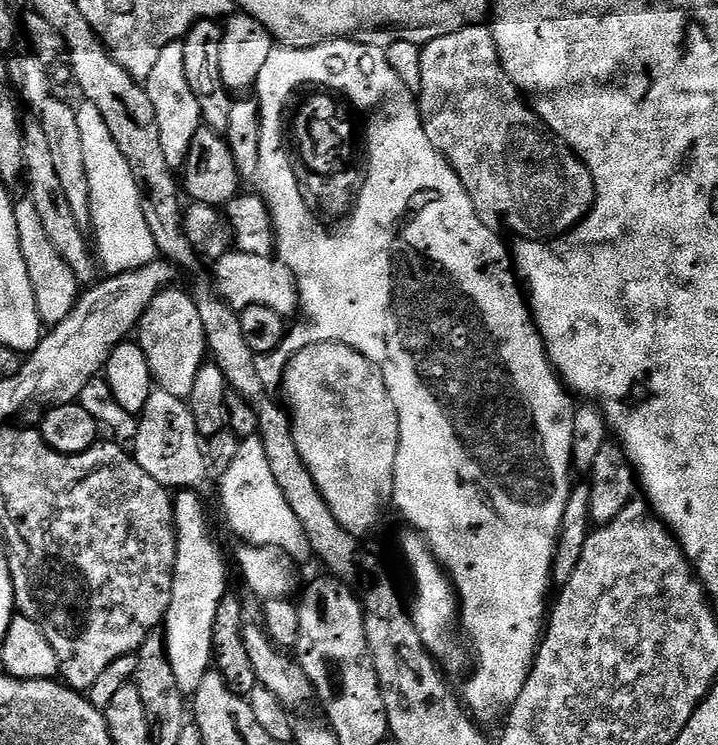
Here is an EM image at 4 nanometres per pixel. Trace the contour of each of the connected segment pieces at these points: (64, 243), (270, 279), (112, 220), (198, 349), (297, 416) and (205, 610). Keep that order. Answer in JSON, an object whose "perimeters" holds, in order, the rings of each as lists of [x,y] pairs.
{"perimeters":[[[[35,118],[25,119],[23,126],[22,154],[26,173],[26,194],[31,197],[34,206],[38,209],[42,226],[50,237],[50,242],[54,242],[54,250],[58,250],[58,254],[66,258],[66,266],[74,270],[76,281],[82,286],[91,285],[97,279],[98,260],[90,247],[89,239],[87,242],[84,238],[85,229],[78,222],[78,218],[74,218],[74,210],[70,210],[70,201],[66,198],[62,181],[58,178],[58,169],[54,163],[54,154],[46,130],[42,128],[42,122]]],[[[230,250],[226,255],[219,256],[214,262],[214,268],[215,291],[232,308],[239,310],[250,306],[270,306],[270,310],[278,310],[278,314],[286,318],[292,318],[295,312],[297,315],[301,303],[300,292],[296,289],[296,276],[279,258],[258,258],[258,254]]],[[[81,103],[76,108],[78,118],[78,134],[82,138],[82,154],[86,157],[86,178],[90,182],[90,206],[92,207],[91,231],[96,231],[94,252],[105,273],[115,274],[129,272],[146,266],[157,259],[158,253],[154,246],[154,234],[150,234],[150,226],[146,226],[146,217],[142,215],[140,205],[140,188],[136,185],[134,174],[130,170],[130,162],[122,158],[122,150],[118,150],[118,142],[110,135],[102,114],[92,104]]],[[[180,286],[159,292],[154,302],[150,302],[146,314],[142,314],[138,325],[138,343],[146,354],[146,362],[158,388],[187,398],[194,390],[198,370],[206,363],[209,355],[206,334],[202,330],[202,318],[198,318],[198,306],[191,295],[187,291],[184,293]]],[[[326,342],[325,344],[306,344],[292,356],[292,361],[288,364],[288,369],[284,372],[284,396],[288,399],[286,403],[287,411],[292,418],[292,433],[294,442],[298,446],[298,454],[302,454],[302,462],[310,470],[322,498],[326,498],[326,506],[342,522],[342,526],[350,534],[361,538],[368,538],[368,535],[380,524],[380,519],[384,516],[387,508],[393,507],[392,491],[394,490],[394,462],[398,458],[398,446],[400,445],[400,427],[398,426],[398,410],[394,410],[394,402],[388,393],[386,382],[380,376],[380,372],[372,365],[371,360],[367,360],[358,350],[354,350],[350,344],[335,344]]],[[[180,490],[174,496],[176,573],[172,583],[172,601],[162,625],[166,633],[168,661],[174,670],[174,678],[178,678],[178,686],[185,694],[194,694],[198,686],[202,686],[202,678],[206,678],[206,674],[213,667],[214,618],[218,618],[218,606],[229,595],[228,568],[224,565],[224,552],[212,533],[208,508],[204,505],[203,498],[205,499],[196,490]]]]}

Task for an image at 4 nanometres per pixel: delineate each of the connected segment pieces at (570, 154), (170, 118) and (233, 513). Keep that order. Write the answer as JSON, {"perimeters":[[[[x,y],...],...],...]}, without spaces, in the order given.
{"perimeters":[[[[487,23],[471,24],[462,30],[454,30],[454,34],[442,34],[442,38],[434,38],[429,44],[423,45],[420,53],[422,54],[422,86],[418,93],[418,103],[422,126],[426,130],[426,138],[430,138],[430,142],[434,142],[434,146],[447,158],[450,166],[458,174],[462,186],[466,186],[466,190],[470,194],[470,202],[474,202],[474,210],[480,221],[490,229],[505,228],[506,231],[513,232],[513,237],[526,240],[548,242],[553,238],[563,236],[565,232],[572,231],[591,212],[592,204],[596,201],[594,178],[588,167],[580,161],[580,157],[540,121],[536,109],[525,99],[520,89],[514,86],[514,82],[506,74],[500,61],[498,46],[492,37],[491,27]]],[[[183,43],[165,46],[156,65],[152,67],[150,78],[143,81],[143,86],[146,94],[150,94],[150,102],[154,102],[154,115],[158,117],[158,135],[166,162],[173,170],[183,169],[190,154],[190,142],[194,142],[194,134],[198,134],[202,127],[198,102],[190,90],[190,81],[186,78],[186,54]]],[[[259,435],[249,440],[240,441],[240,449],[235,455],[230,468],[219,477],[218,495],[224,507],[224,516],[236,536],[241,536],[245,545],[258,547],[276,547],[288,556],[299,558],[303,552],[309,551],[308,539],[302,530],[302,522],[290,510],[282,490],[278,490],[278,482],[270,470],[270,462],[266,462],[266,450],[262,450]]]]}

